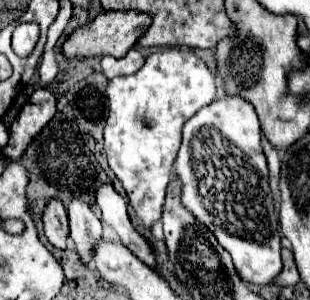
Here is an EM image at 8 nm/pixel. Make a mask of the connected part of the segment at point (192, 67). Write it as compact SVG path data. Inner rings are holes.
M166 46L150 54L136 74L112 78L106 94L108 116L104 128L104 150L108 164L122 182L136 216L146 228L150 228L162 216L172 162L182 142L182 126L200 108L214 100L214 74L190 48Z

